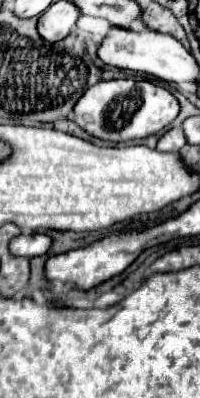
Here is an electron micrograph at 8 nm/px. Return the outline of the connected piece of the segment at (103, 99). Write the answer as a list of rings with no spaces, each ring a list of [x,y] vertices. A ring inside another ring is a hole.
[[[125,78],[91,86],[77,100],[73,114],[75,114],[73,122],[81,126],[87,134],[107,142],[129,142],[129,140],[147,138],[169,126],[179,114],[179,102],[163,86],[157,86],[149,80]]]

